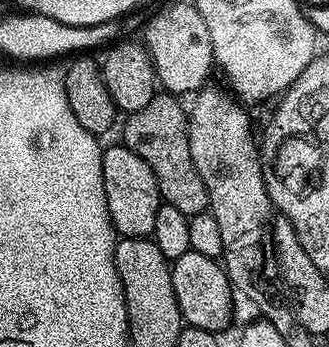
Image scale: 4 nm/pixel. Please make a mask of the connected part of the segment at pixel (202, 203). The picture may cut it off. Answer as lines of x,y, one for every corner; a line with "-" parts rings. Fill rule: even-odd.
165,91
155,92
152,103
140,107
140,111
129,114
121,122
121,144
128,146
148,167
152,167
152,175
156,175
158,190
165,204
176,207
184,216
191,218
197,213
207,212
210,200
204,187
204,179
200,179
200,171
196,171
196,163
192,163
192,151
188,147
190,127
188,113
177,96

